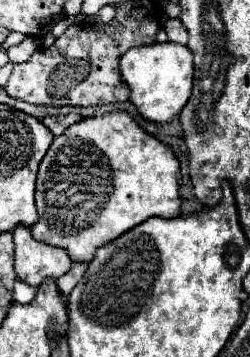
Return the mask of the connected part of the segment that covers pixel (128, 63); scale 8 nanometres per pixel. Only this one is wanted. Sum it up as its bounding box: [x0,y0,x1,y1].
[120,43,194,123]

